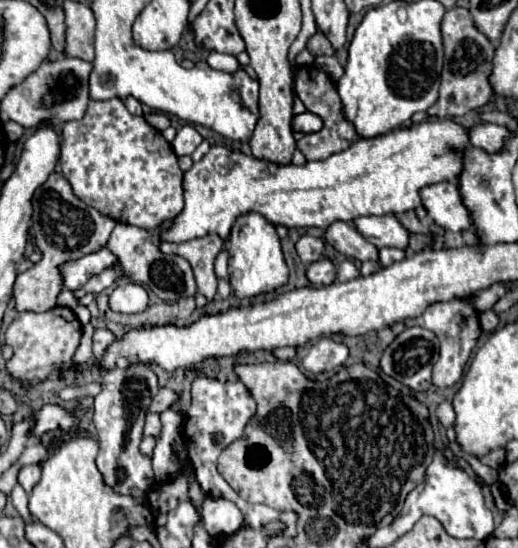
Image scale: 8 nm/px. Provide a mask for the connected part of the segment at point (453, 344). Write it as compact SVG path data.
M451 299L451 301L439 301L433 303L431 307L427 307L423 311L423 315L415 317L415 319L407 319L405 321L407 327L419 325L425 327L429 331L433 331L441 343L441 351L439 351L439 363L435 363L433 367L433 385L435 387L451 387L455 385L461 375L463 375L463 367L471 355L471 349L475 347L479 335L481 335L481 325L479 325L479 313L471 307L469 301L465 299Z

